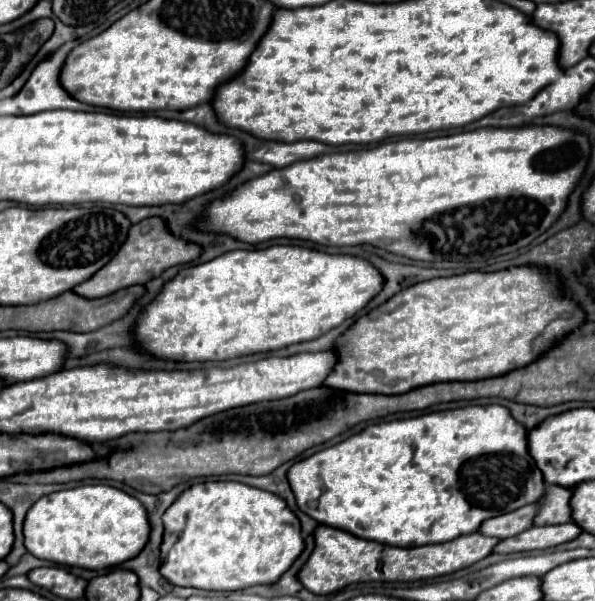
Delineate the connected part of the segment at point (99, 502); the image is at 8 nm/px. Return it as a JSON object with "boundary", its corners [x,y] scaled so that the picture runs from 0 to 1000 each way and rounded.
{"boundary":[[[176,805],[72,825],[45,852],[39,875],[42,912],[59,928],[146,948],[176,948],[227,928],[244,912],[244,902],[250,902],[250,882],[244,842],[227,825]]]}

